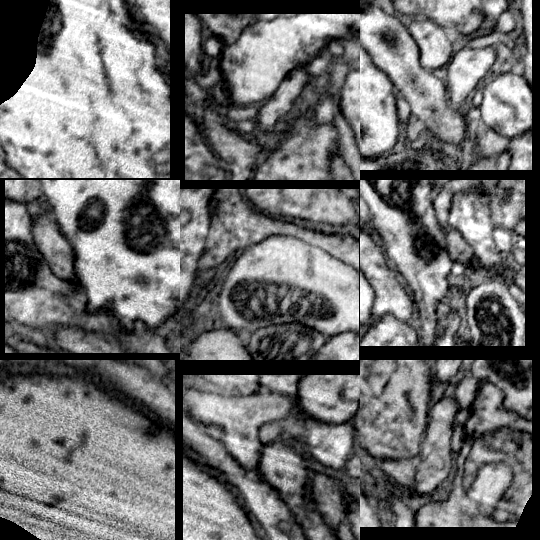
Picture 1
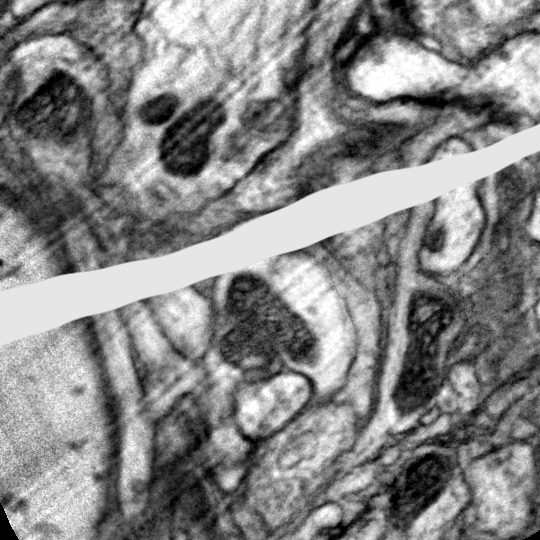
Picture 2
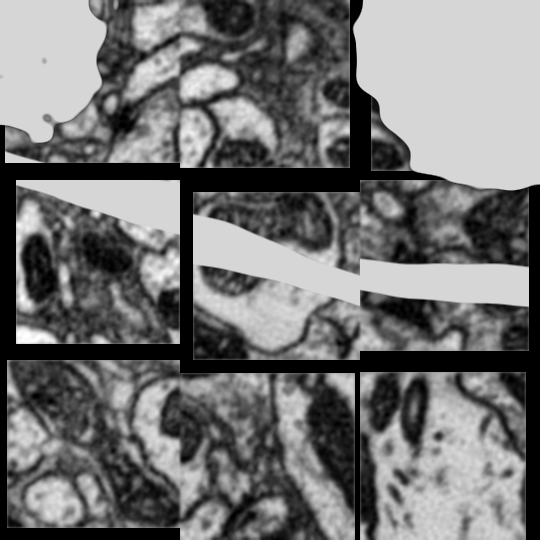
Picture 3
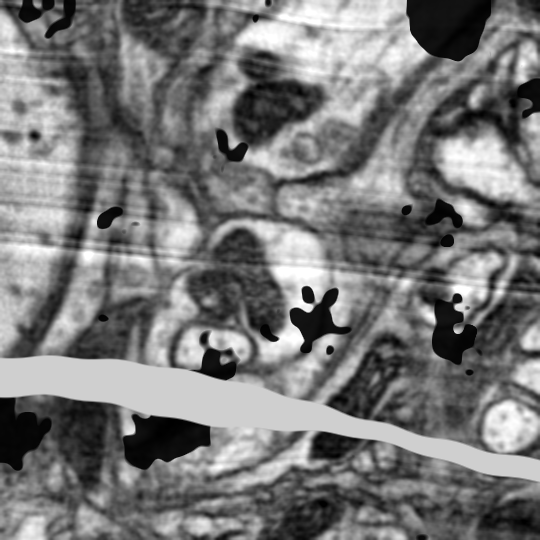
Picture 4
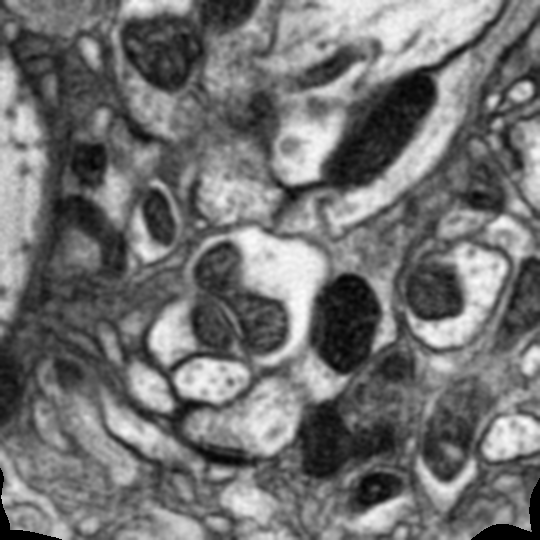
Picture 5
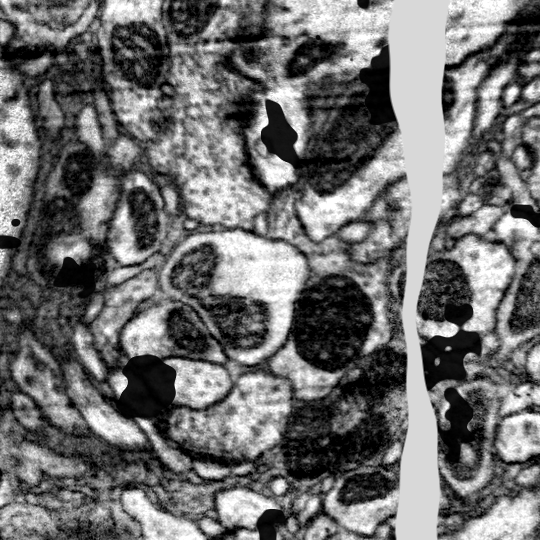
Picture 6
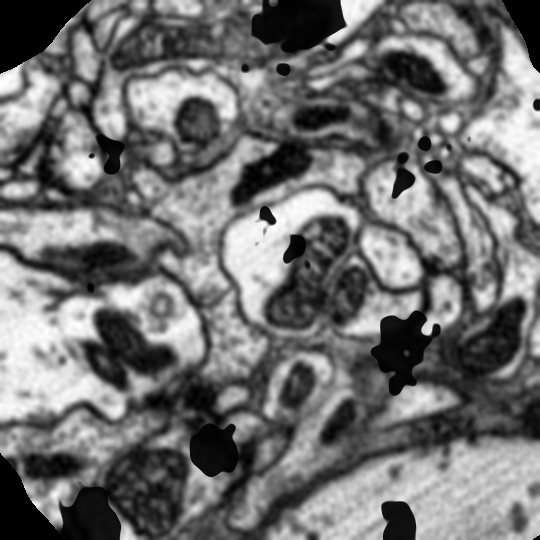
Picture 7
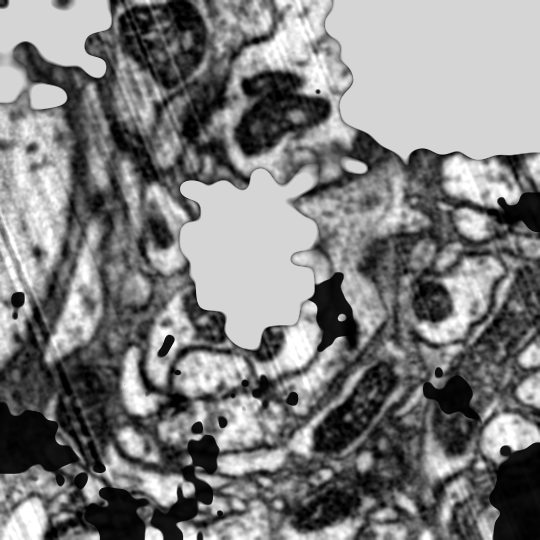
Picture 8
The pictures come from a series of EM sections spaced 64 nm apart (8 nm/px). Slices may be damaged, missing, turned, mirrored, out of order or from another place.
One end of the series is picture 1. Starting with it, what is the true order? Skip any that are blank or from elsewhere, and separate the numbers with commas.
1, 2, 4, 8, 7, 3, 5, 6

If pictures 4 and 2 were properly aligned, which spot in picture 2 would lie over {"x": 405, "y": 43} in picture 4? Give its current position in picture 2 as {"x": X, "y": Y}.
{"x": 276, "y": 8}

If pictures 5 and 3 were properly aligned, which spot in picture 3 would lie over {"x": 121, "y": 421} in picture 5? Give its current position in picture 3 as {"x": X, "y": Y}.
{"x": 181, "y": 49}

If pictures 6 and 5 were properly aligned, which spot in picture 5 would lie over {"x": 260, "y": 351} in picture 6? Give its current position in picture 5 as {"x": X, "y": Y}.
{"x": 280, "y": 350}

